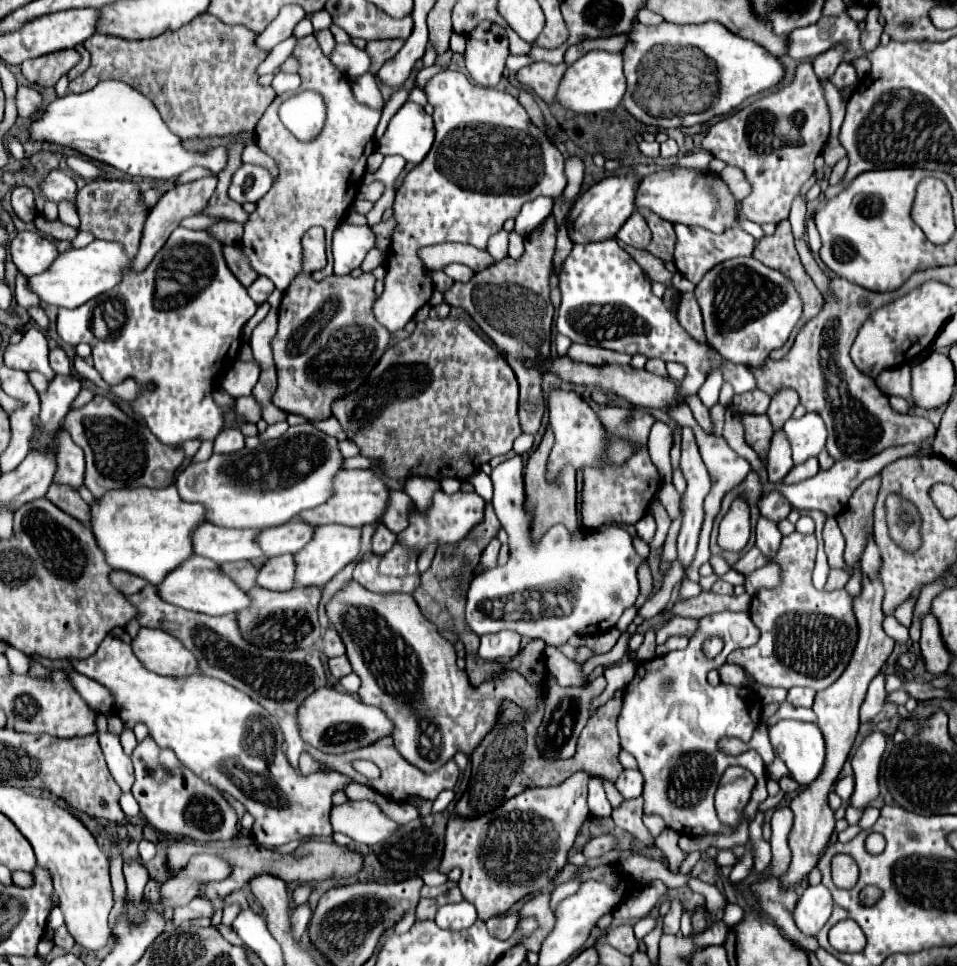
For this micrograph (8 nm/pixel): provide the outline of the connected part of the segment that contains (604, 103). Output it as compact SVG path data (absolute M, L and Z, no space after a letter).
M590 51L566 69L564 77L560 79L560 91L556 101L574 113L612 111L620 105L624 89L626 89L626 79L622 73L622 55L606 51Z

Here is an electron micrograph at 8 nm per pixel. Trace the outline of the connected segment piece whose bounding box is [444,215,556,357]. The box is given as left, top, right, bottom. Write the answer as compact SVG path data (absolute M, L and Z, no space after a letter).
M550 215L540 229L534 229L524 239L524 255L520 259L506 257L496 261L492 269L476 273L468 283L454 283L444 293L444 301L464 309L474 323L504 351L548 351L550 357L550 327L554 307L550 303L548 275L556 243L556 225Z

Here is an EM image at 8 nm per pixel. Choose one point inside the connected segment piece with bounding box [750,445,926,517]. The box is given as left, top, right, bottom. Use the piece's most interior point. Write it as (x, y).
(829, 491)

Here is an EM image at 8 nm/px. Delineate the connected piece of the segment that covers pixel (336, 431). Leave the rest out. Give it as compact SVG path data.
M328 417L328 421L312 421L312 425L316 425L320 431L328 433L330 437L336 437L338 441L346 439L346 433L344 433L344 429L340 427L340 423L336 421L336 417Z

